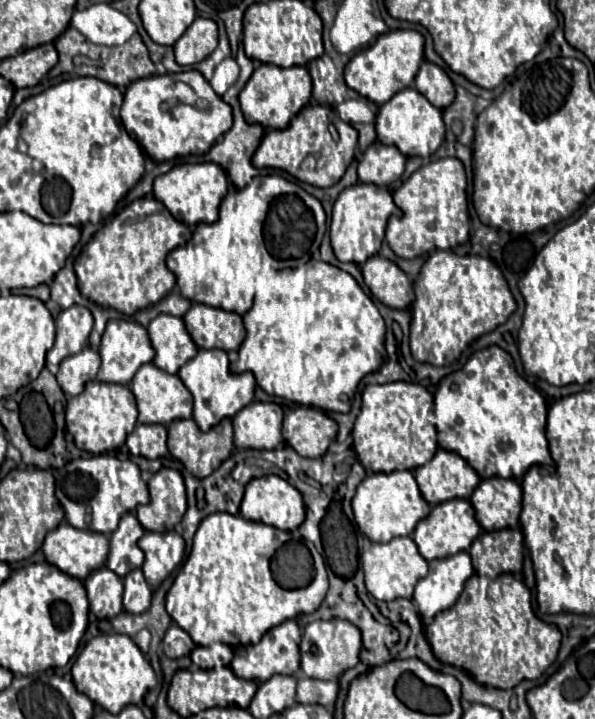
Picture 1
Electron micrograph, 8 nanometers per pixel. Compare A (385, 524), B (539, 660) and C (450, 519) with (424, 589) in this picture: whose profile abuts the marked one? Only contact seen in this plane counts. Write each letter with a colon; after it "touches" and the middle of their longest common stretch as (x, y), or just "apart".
A: apart
B: touches (452, 605)
C: touches (448, 556)

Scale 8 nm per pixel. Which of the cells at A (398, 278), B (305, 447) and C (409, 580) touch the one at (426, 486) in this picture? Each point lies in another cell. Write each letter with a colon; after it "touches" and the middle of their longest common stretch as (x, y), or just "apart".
A: apart
B: apart
C: apart

